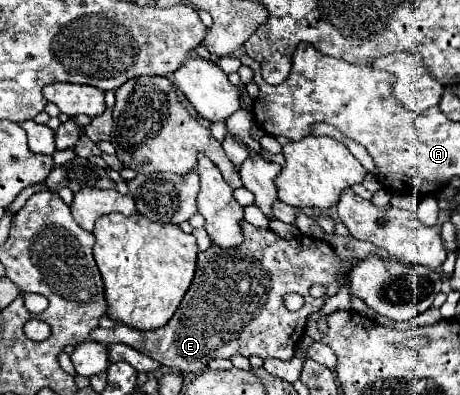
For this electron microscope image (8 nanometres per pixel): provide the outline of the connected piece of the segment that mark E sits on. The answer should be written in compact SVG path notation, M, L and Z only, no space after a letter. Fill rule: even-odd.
M245 219L241 221L241 231L241 245L231 249L211 245L207 251L199 253L195 279L167 325L153 331L139 331L127 325L115 325L113 329L97 327L91 331L91 339L103 345L127 343L171 367L179 375L199 375L207 371L207 363L217 357L229 359L233 355L257 355L261 359L275 357L291 361L297 343L305 335L307 317L319 311L327 297L337 293L339 259L321 239L307 235L283 239L269 229L247 223ZM313 283L327 287L327 293L321 299L309 295ZM289 293L299 293L305 299L305 305L295 313L289 313L283 305L283 299Z

